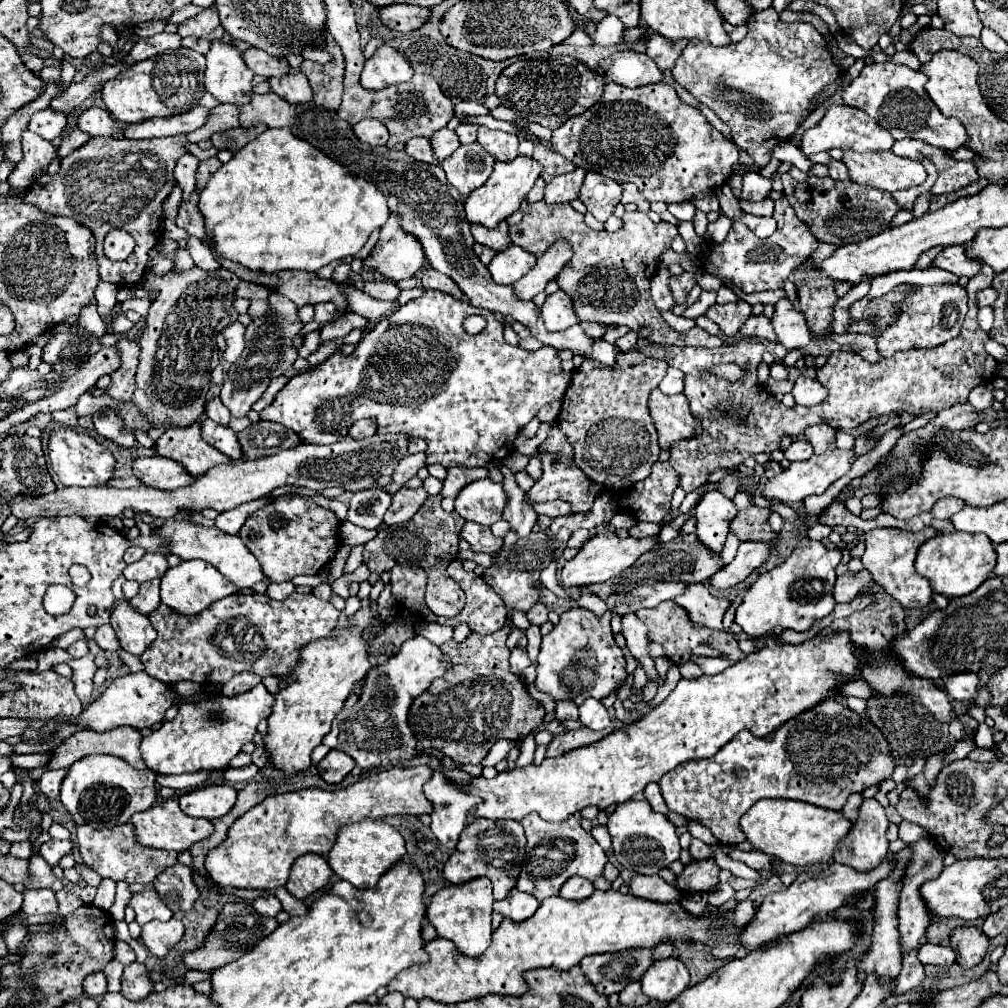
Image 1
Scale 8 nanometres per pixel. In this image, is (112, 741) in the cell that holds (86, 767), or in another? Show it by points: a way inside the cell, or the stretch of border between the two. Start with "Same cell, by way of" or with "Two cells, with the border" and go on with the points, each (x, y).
Two cells, with the border (66, 769), (89, 754), (113, 755), (122, 758), (137, 770), (144, 770), (146, 767)

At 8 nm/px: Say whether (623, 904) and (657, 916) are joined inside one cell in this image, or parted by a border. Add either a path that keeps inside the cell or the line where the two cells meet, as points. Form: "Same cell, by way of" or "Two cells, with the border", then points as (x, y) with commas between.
Same cell, by way of (642, 909)

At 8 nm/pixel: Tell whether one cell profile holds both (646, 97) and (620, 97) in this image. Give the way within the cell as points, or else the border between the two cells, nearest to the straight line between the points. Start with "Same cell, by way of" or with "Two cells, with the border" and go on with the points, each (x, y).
Same cell, by way of (634, 94)

